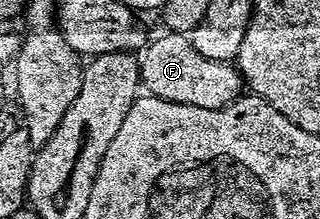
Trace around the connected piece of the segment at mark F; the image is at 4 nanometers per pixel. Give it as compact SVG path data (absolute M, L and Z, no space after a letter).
M165 32L162 35L156 40L153 38L139 54L139 80L147 94L156 96L160 100L168 100L176 104L196 105L197 108L206 109L227 107L243 94L244 80L237 66L225 60L204 57L196 49L189 36L174 32Z

